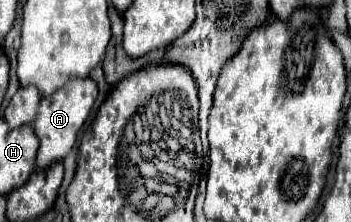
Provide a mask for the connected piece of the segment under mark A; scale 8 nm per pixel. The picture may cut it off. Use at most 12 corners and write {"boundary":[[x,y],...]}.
{"boundary":[[73,78],[39,106],[37,170],[63,162],[97,100]]}

